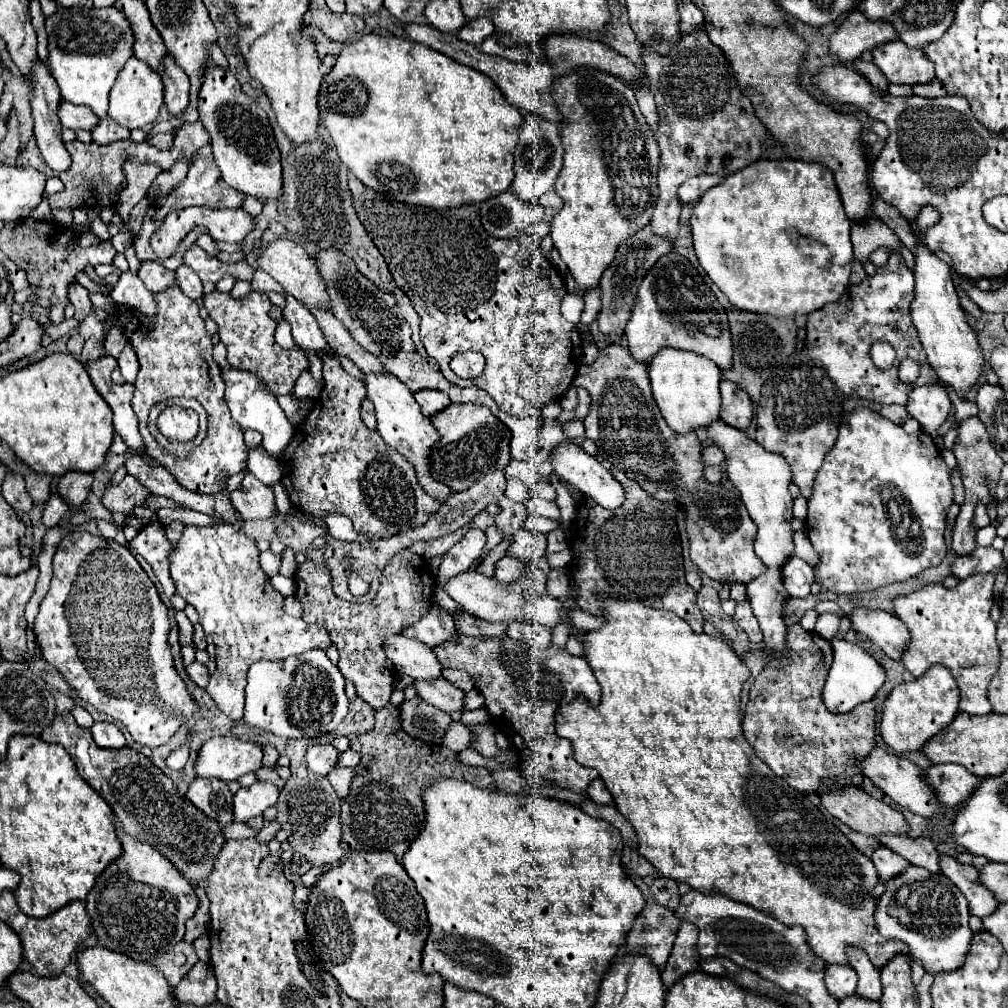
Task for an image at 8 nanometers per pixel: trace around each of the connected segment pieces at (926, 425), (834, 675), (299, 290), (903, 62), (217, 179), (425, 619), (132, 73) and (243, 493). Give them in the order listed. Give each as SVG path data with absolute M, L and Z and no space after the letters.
M932 384L932 386L918 386L910 392L906 410L908 414L920 422L922 430L926 434L930 434L932 438L936 438L938 428L942 426L942 422L946 420L952 402L946 394L944 388L940 388L942 384Z
M832 638L830 644L834 650L834 662L828 670L828 678L822 688L822 700L830 712L848 712L854 706L872 700L872 696L882 688L886 674L884 668L860 644L852 644L842 638Z
M280 238L280 240L268 244L268 248L260 248L256 262L258 262L258 266L264 272L268 272L278 284L282 284L282 288L288 294L292 294L294 298L298 298L306 308L310 308L310 310L316 308L316 306L326 308L326 310L330 308L330 300L328 300L328 294L326 294L324 282L318 276L316 262L314 262L312 256L306 254L306 250L300 244L296 244L296 242L288 240L288 238Z
M900 40L886 42L872 50L874 64L892 84L920 84L934 78L934 62L926 58L922 48L910 48Z
M204 146L202 150L198 150L198 158L190 164L190 170L188 170L186 180L184 180L180 186L176 186L166 198L158 198L158 200L150 206L150 210L148 210L148 214L146 214L146 218L144 218L142 234L140 234L140 238L136 240L136 254L138 254L140 262L144 262L144 260L156 260L156 262L164 264L166 268L176 270L178 266L182 266L182 250L186 250L186 246L190 246L190 244L196 242L196 238L192 238L192 232L188 232L188 238L184 238L184 240L180 242L180 246L176 248L176 252L174 252L170 258L158 258L158 256L152 252L150 238L152 238L152 234L162 226L162 222L164 222L164 218L166 218L168 212L178 212L178 210L188 208L188 206L240 208L240 206L242 206L242 200L244 200L244 194L240 194L238 190L234 190L234 188L226 186L226 182L222 182L222 176L220 176L220 172L218 172L218 168L216 168L216 164L214 164L214 160L212 160L212 150L210 150L210 146Z
M432 604L428 608L426 616L422 616L418 622L406 626L402 630L402 634L434 648L446 640L456 640L456 626L454 626L454 620L448 614L448 610L444 610L438 604Z
M130 56L124 64L124 68L118 74L118 80L110 92L110 110L108 116L118 122L120 126L134 130L148 126L156 120L158 110L162 106L162 78L156 74L154 68L150 68L144 60L138 60L136 56Z
M246 472L240 486L230 492L230 502L242 520L270 518L276 514L272 488L264 486L252 472Z

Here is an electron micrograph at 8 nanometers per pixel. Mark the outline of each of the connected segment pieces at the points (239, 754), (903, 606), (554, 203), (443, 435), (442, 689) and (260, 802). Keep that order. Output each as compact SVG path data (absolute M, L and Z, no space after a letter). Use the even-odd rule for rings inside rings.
M216 736L205 742L195 763L198 778L238 780L242 774L260 768L262 748L233 736Z
M972 574L958 582L956 588L942 584L924 584L920 590L896 596L894 614L910 632L910 646L902 654L902 666L914 676L926 672L930 664L950 668L960 688L960 712L988 714L988 684L998 668L996 624L990 620L994 574Z
M550 190L550 192L542 194L542 196L540 196L540 200L538 200L538 204L540 204L540 206L544 208L544 212L546 212L546 214L550 214L550 216L556 216L556 214L562 210L562 206L564 206L562 198L560 198L554 190Z
M450 404L438 414L430 416L440 440L434 444L434 458L430 466L430 476L454 492L470 488L480 474L494 470L504 470L510 460L510 430L480 404ZM468 480L468 482L466 482Z
M434 678L434 680L416 680L414 688L418 692L418 696L444 710L444 712L454 712L454 710L462 710L462 700L464 700L464 692L454 688L450 682L446 682L444 678Z
M256 780L250 786L242 786L234 794L234 818L236 822L246 822L252 816L260 816L266 808L274 806L278 800L278 786L272 782Z

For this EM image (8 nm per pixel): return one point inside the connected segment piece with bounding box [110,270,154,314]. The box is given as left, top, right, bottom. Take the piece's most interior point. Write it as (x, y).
(130, 291)

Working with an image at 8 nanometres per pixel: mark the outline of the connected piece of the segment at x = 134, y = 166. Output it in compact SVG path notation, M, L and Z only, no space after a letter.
M128 160L124 164L124 174L126 174L126 188L120 194L120 202L116 206L116 210L120 212L120 216L124 220L128 220L130 210L146 198L148 188L152 184L152 180L160 174L158 166L146 166L146 164L138 164L138 160Z

